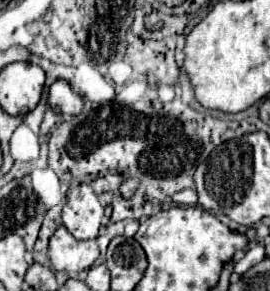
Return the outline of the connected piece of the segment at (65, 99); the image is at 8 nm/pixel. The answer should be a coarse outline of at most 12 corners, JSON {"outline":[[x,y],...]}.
{"outline":[[63,79],[49,87],[47,103],[55,113],[79,115],[81,95]]}

